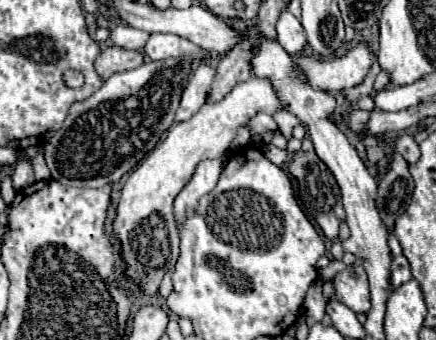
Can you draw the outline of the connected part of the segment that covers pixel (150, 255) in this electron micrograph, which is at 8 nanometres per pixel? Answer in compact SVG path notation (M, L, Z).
M251 76L249 80L239 82L219 102L205 104L191 120L173 124L155 150L149 152L129 174L117 206L113 230L121 240L127 274L135 278L147 294L155 294L159 290L161 278L165 272L173 270L177 262L179 230L173 218L173 200L193 178L197 164L203 160L223 158L237 136L237 128L247 126L255 114L265 112L273 116L279 110L285 110L285 104L277 96L271 80Z

